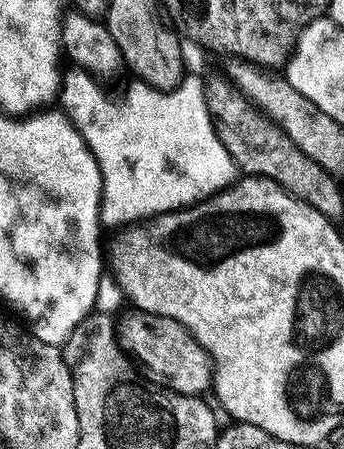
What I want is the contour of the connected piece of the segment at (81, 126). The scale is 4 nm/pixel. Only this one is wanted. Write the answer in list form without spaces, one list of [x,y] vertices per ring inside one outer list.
[[[67,68],[60,86],[61,112],[66,114],[76,132],[82,136],[102,176],[101,220],[125,222],[127,219],[153,219],[160,213],[169,213],[171,209],[197,205],[199,201],[233,186],[236,166],[216,135],[202,97],[201,80],[193,75],[187,76],[182,85],[170,93],[156,91],[140,80],[135,80],[133,84],[119,105],[98,87],[99,82],[85,69]]]

